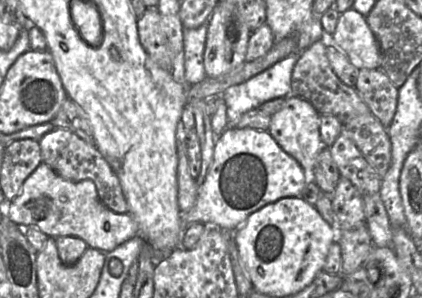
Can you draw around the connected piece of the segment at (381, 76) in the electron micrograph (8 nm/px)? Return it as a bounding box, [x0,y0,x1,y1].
[355,69,398,129]

